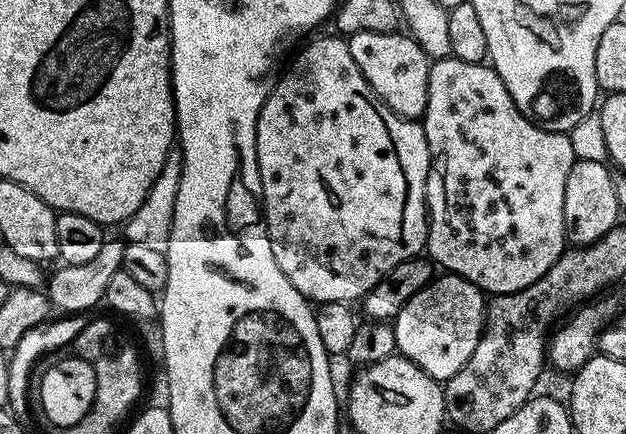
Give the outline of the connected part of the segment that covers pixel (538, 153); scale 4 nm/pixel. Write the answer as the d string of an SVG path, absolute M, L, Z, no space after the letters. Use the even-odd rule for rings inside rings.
M438 58L431 63L428 74L426 115L421 117L420 123L422 129L426 131L426 141L430 151L430 169L426 183L428 227L425 247L429 259L439 269L455 276L463 276L465 280L481 288L483 293L494 296L507 296L513 292L519 292L532 286L532 282L544 278L544 274L548 274L550 267L568 248L564 226L564 185L568 183L568 170L572 170L576 159L569 135L564 132L544 130L539 124L535 124L533 120L526 117L518 109L516 102L512 102L512 94L508 94L504 82L494 73L489 63L473 64L472 62L460 62L453 58Z

